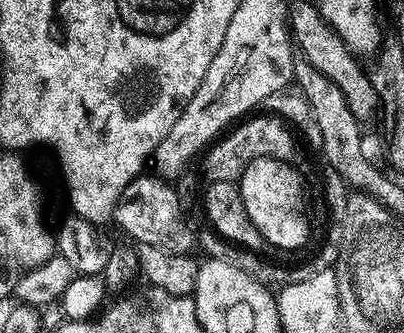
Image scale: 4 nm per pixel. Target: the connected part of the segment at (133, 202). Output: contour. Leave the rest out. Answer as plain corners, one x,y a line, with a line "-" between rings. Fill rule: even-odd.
153,174
137,175
124,189
124,193
120,193
120,201
112,219
135,239
135,244
152,245
168,253
188,255
195,250
196,231
195,228
190,228
190,223
182,212
181,197
170,187
173,186
167,180
157,178

